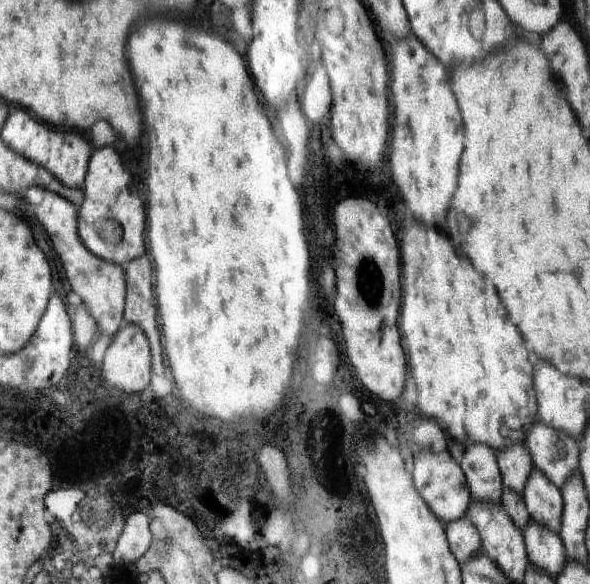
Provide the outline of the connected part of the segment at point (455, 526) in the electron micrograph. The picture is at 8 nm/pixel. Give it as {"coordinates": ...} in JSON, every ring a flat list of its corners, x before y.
{"coordinates":[[467,517,447,522,443,526,451,553,459,565,469,562,482,549,481,538]]}

